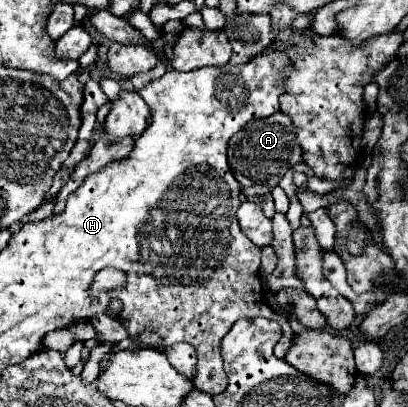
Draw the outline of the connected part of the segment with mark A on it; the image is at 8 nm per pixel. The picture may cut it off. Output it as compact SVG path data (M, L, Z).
M280 111L266 119L250 121L228 145L228 165L242 187L252 187L256 183L276 187L282 175L298 163L302 163L302 151L300 143L296 143L296 127L292 127L292 119Z

